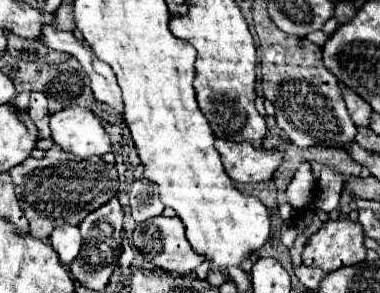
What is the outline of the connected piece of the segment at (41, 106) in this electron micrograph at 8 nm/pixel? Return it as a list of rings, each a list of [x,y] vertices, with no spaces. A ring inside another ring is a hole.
[[[30,92],[30,110],[28,110],[28,114],[30,114],[32,122],[36,124],[36,128],[40,132],[40,138],[50,136],[48,100],[46,100],[46,96],[42,92]]]

